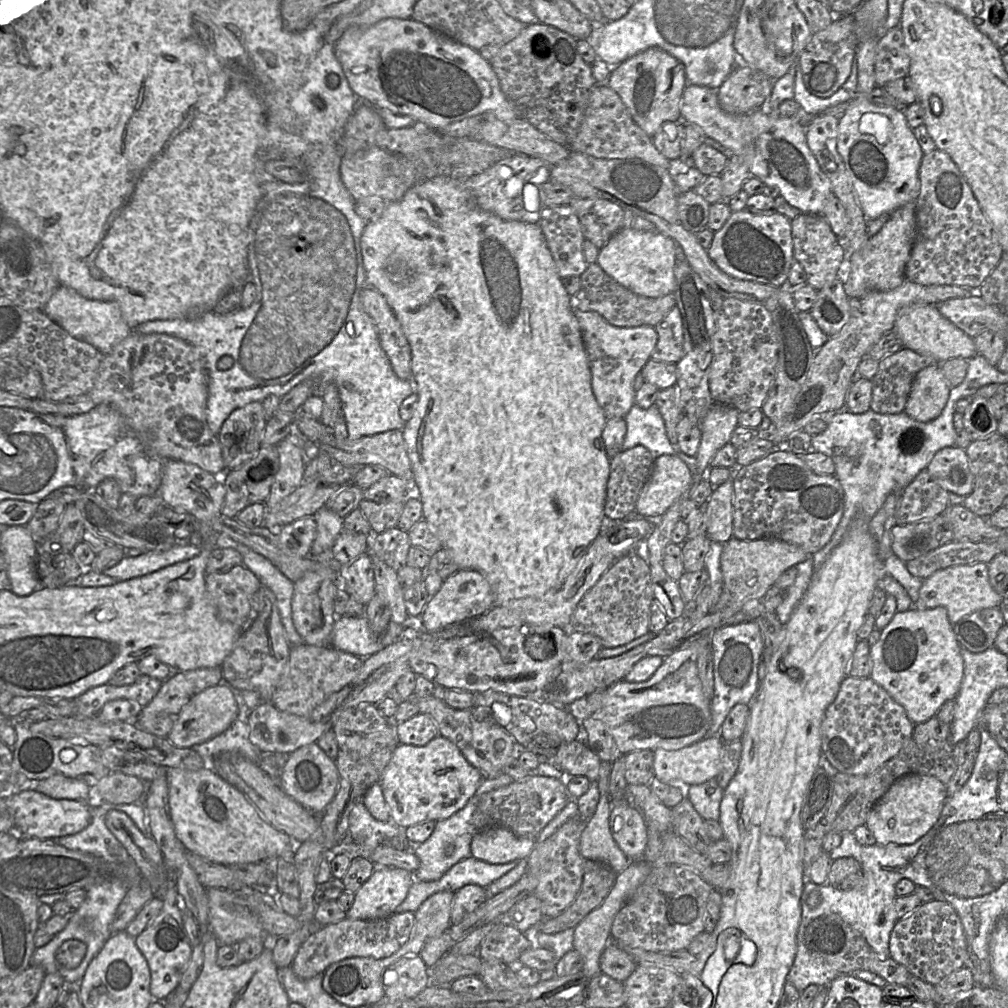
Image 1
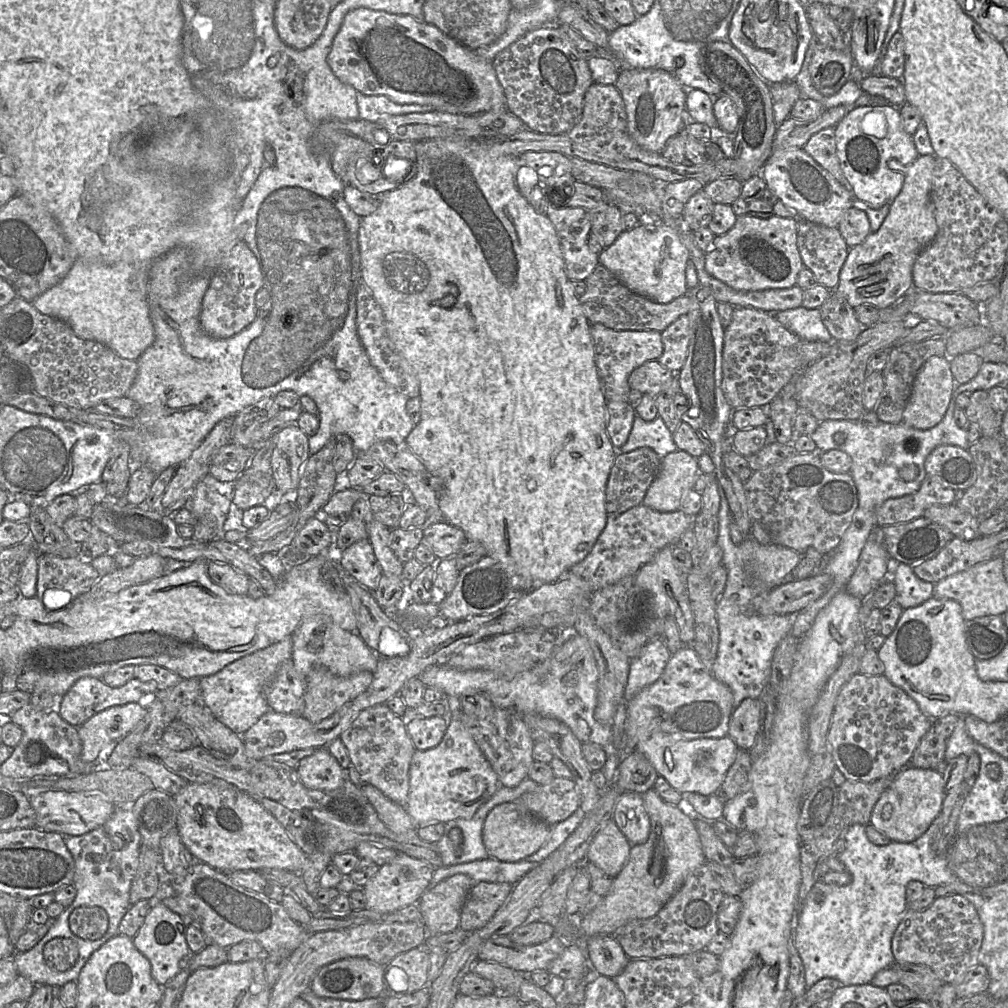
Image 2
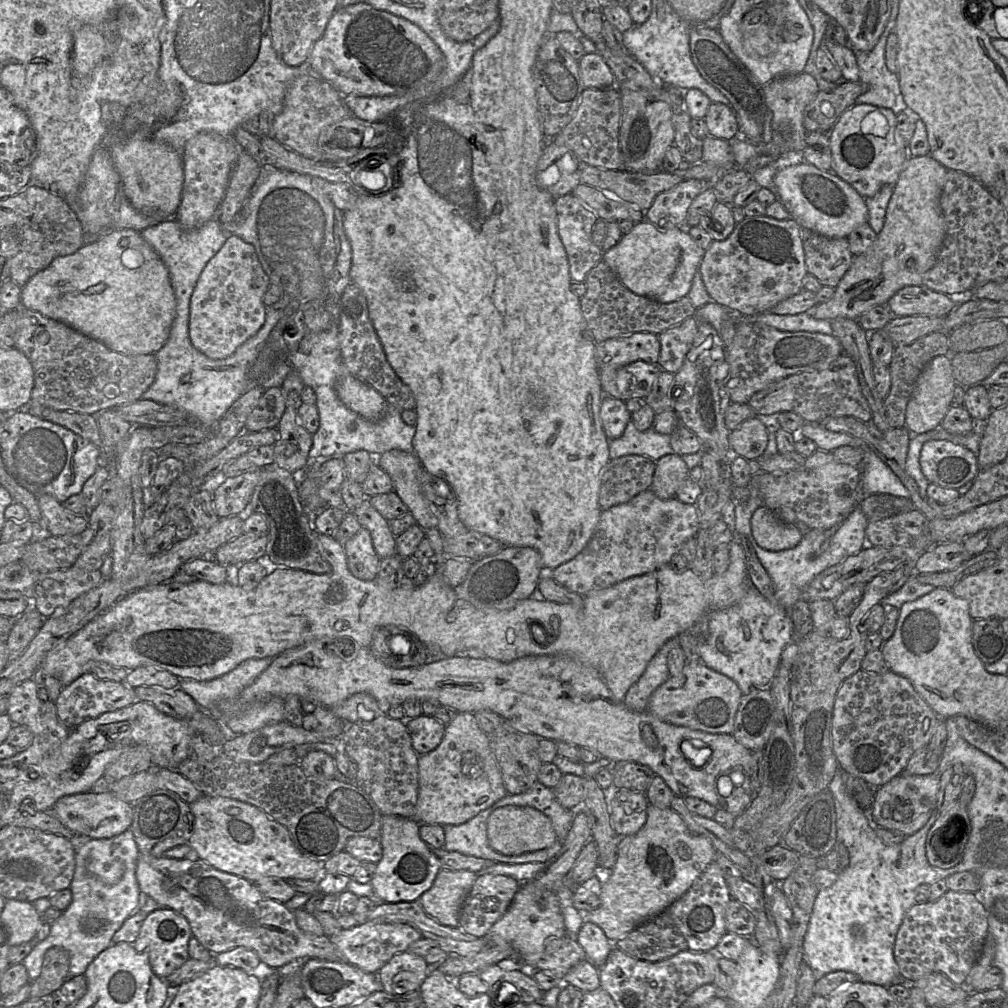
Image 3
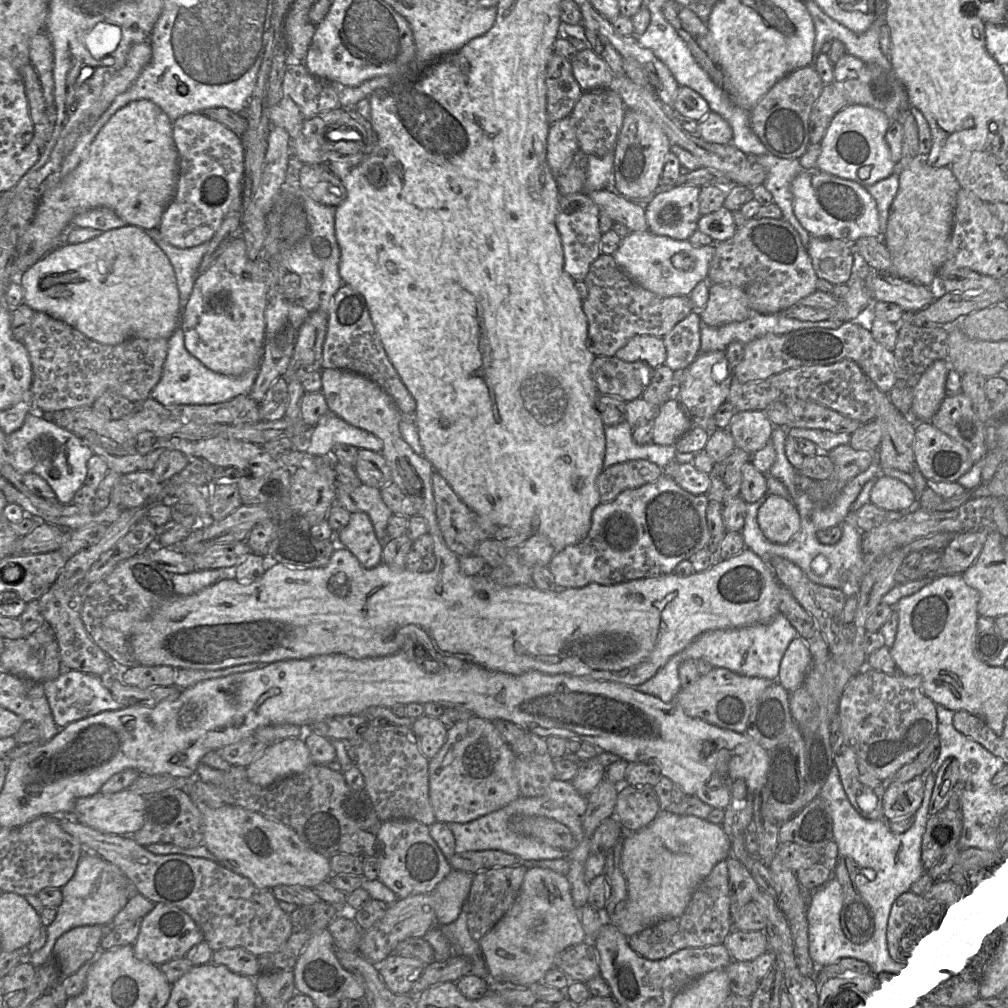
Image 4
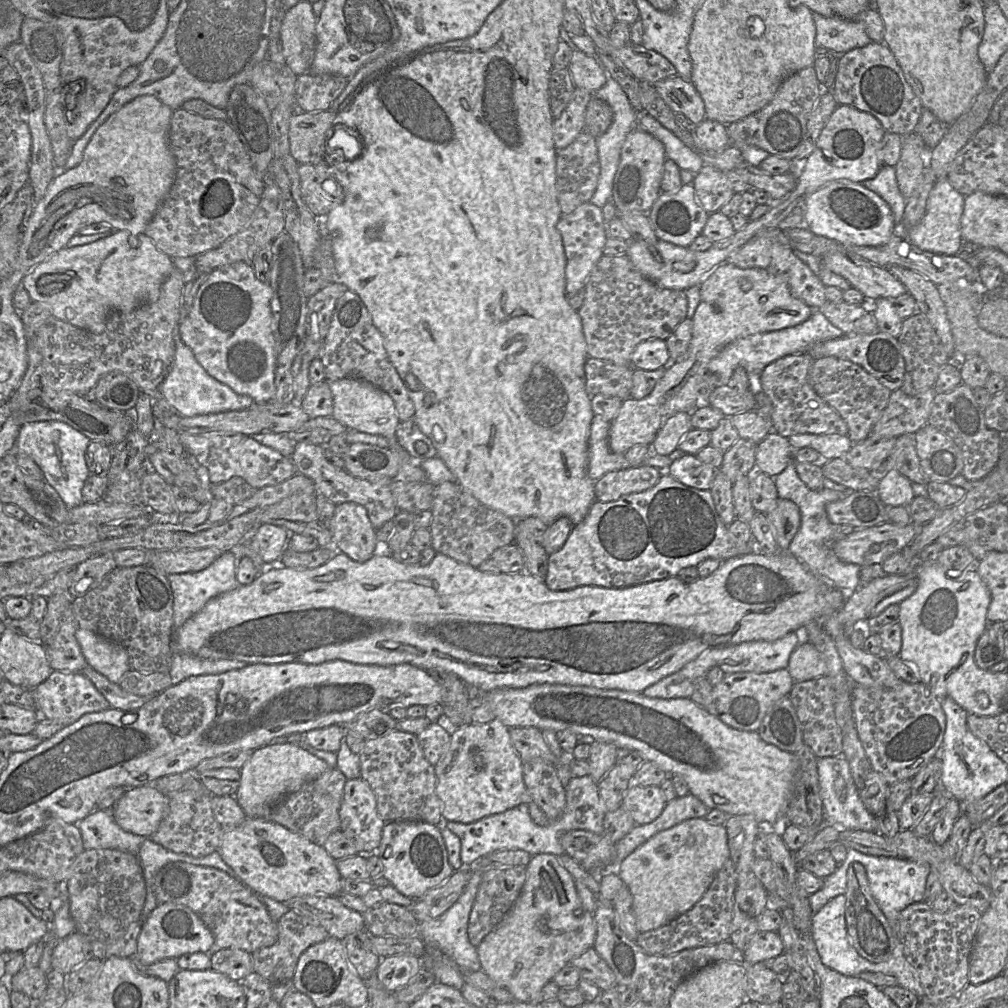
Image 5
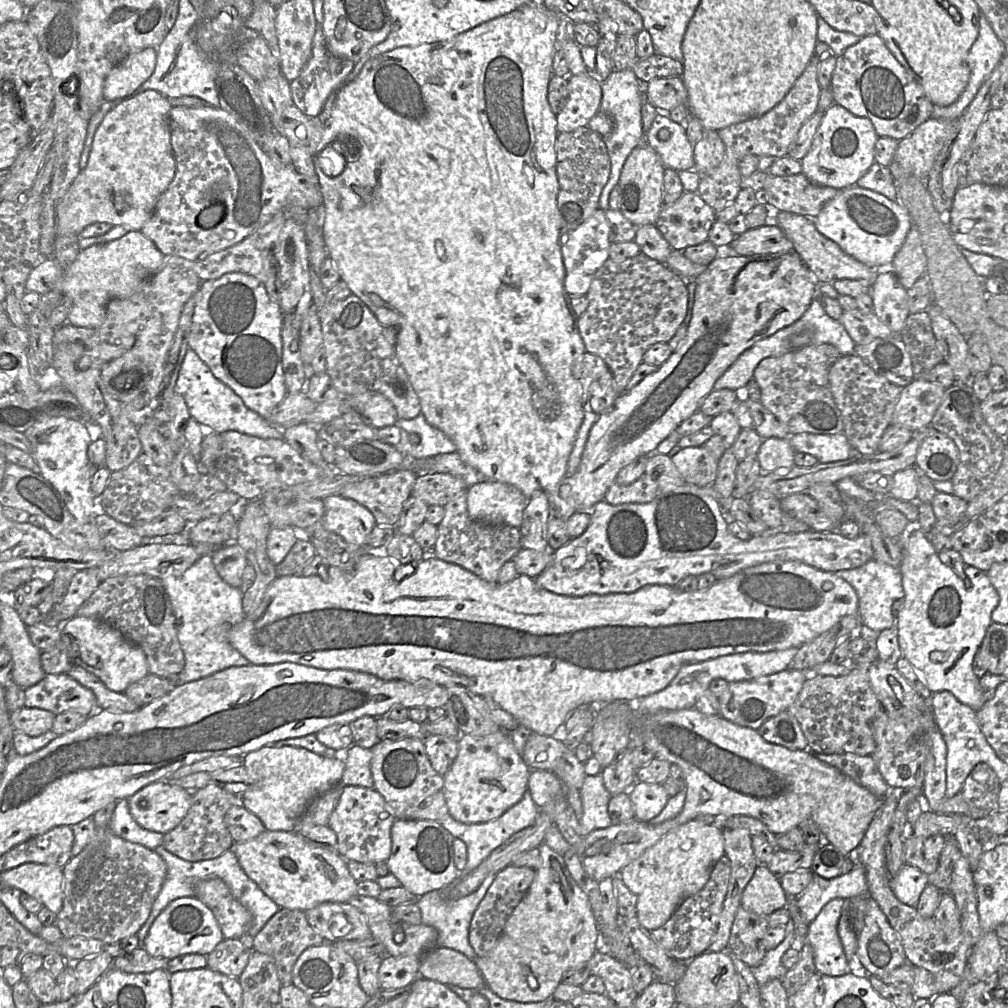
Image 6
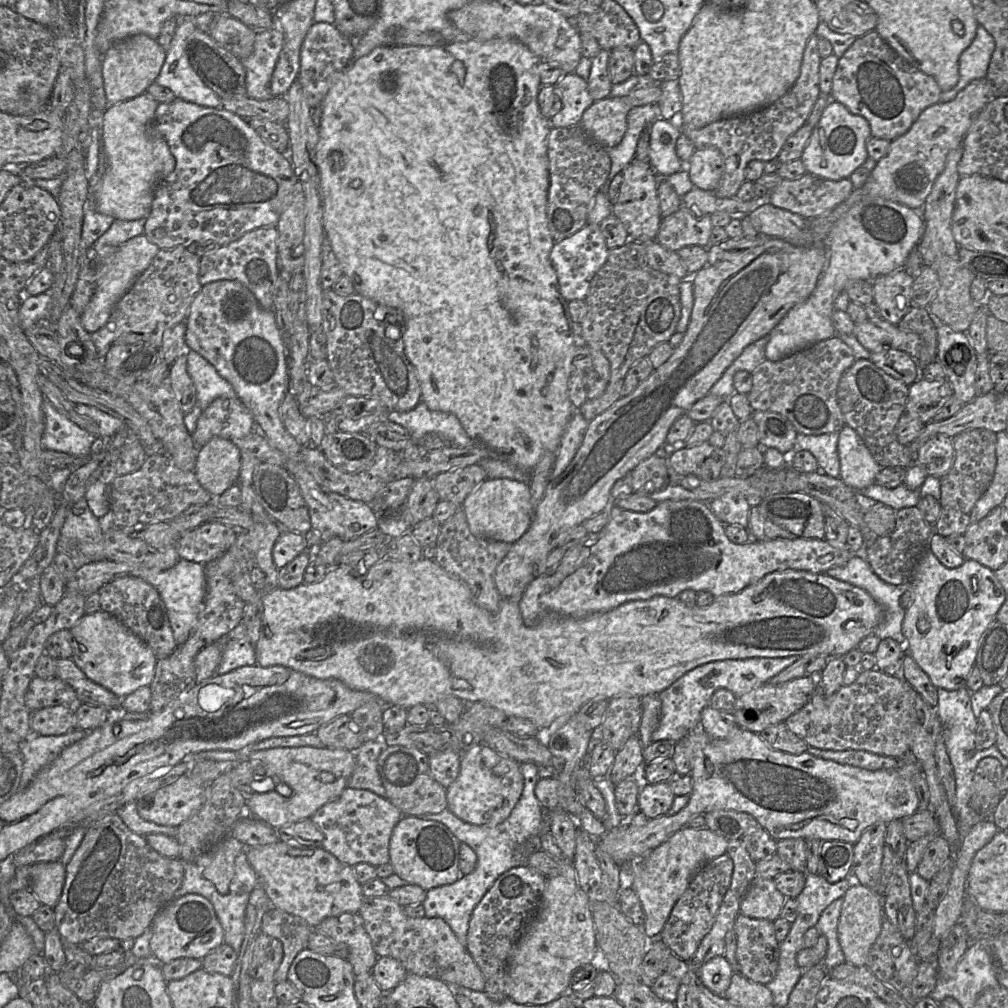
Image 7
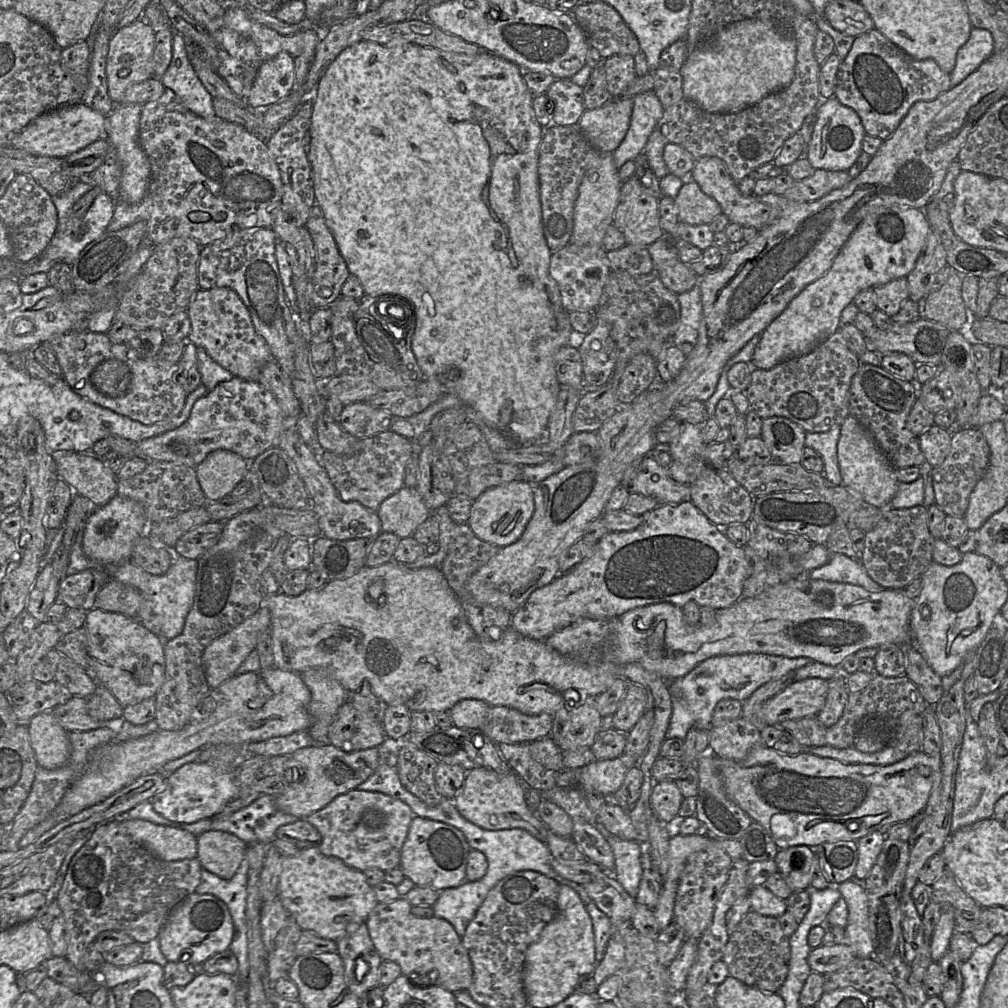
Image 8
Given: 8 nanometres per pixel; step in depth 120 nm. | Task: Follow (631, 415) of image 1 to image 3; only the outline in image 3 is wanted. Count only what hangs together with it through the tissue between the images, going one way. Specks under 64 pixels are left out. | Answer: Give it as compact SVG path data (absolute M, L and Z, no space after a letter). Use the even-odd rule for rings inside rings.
M632 419L621 437L608 439L608 442L610 459L636 454L645 455L656 462L663 456L674 453L671 446L671 435L658 433L653 428L639 431Z

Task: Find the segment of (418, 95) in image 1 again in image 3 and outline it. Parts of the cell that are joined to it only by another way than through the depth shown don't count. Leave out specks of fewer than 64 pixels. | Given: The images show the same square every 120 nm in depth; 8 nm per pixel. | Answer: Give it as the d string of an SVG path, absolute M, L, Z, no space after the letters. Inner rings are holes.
M367 3L338 7L323 35L314 43L307 63L315 74L330 82L342 95L358 96L403 96L433 84L446 71L441 50L422 29Z

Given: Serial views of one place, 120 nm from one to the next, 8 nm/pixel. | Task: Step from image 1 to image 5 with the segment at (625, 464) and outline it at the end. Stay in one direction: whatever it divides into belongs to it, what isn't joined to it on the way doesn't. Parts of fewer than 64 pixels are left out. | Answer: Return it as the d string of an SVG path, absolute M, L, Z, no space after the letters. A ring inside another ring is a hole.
M648 465L610 471L595 481L596 500L611 502L650 489L664 472Z

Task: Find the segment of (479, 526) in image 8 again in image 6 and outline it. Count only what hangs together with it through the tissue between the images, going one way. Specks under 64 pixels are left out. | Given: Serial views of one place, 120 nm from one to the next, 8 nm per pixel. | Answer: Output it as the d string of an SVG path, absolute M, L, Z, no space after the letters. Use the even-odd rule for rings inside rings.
M482 480L467 488L467 511L473 520L519 528L528 498L515 486Z

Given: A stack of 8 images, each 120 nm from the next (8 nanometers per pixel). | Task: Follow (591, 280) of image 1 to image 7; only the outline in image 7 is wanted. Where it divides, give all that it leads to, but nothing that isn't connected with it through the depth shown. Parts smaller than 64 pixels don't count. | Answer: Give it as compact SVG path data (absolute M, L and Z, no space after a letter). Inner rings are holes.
M607 262L590 283L586 302L588 313L579 325L579 338L589 348L600 349L610 362L610 379L604 393L596 399L587 399L576 411L590 422L611 407L620 397L623 383L630 368L640 359L648 357L660 343L670 340L676 332L681 316L680 282L676 276L667 275L646 265L628 269Z

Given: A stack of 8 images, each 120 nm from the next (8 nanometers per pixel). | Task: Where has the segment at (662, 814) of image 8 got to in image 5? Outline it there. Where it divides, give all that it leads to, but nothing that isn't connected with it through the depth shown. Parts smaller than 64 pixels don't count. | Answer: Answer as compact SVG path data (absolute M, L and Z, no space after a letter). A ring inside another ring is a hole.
M632 784L621 806L629 812L635 825L643 825L654 821L662 813L666 803L664 794L658 786Z

